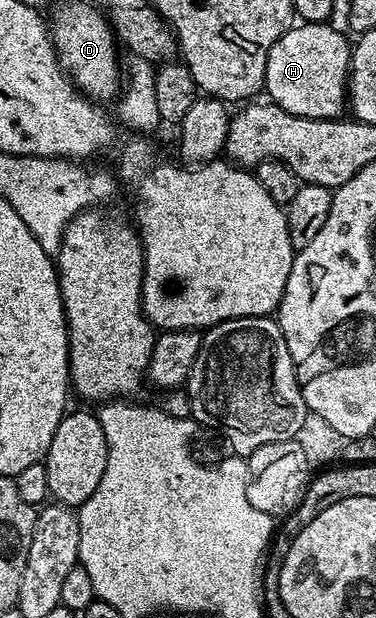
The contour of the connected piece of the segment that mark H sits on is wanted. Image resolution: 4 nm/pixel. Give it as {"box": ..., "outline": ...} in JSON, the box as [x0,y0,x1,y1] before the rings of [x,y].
{"box":[264,22,352,118],"outline":[[[328,22],[293,25],[270,48],[264,77],[267,97],[294,116],[340,118],[346,110],[348,70],[352,67],[352,46],[347,37],[345,31],[334,29]]]}

